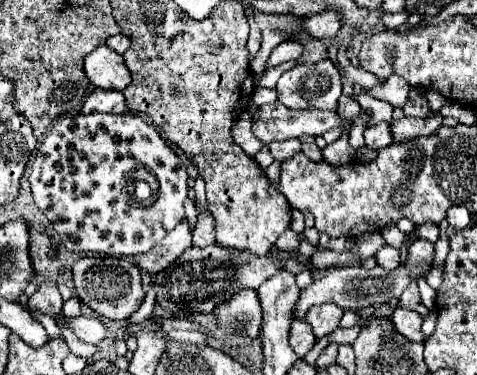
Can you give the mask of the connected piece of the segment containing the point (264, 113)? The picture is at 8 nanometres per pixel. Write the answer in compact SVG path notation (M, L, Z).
M280 101L262 105L252 117L252 133L266 145L302 135L318 137L340 125L342 117L336 109L288 109Z

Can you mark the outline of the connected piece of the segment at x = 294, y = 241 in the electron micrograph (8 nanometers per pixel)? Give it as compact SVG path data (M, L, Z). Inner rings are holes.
M286 229L286 231L278 237L276 247L282 249L282 251L298 251L298 235L296 235L292 229Z

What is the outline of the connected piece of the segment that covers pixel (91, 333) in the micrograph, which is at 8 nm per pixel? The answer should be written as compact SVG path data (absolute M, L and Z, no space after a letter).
M70 317L64 319L64 327L70 329L84 343L98 343L106 337L106 327L92 317Z

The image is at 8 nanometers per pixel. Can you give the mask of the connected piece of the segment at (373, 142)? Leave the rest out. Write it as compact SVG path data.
M382 121L382 123L376 123L376 125L366 127L364 139L366 139L366 145L368 145L370 149L388 147L388 145L392 143L392 131L390 131L388 121Z

